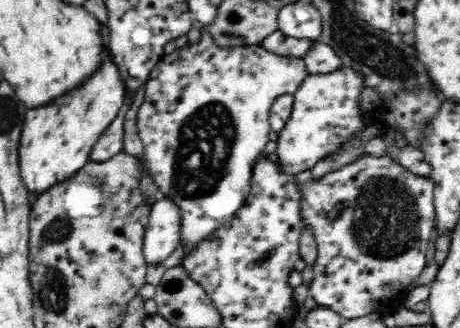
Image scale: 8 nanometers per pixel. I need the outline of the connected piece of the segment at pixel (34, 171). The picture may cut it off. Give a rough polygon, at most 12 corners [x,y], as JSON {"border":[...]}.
{"border":[[104,61],[82,88],[26,110],[29,193],[72,179],[124,103]]}

